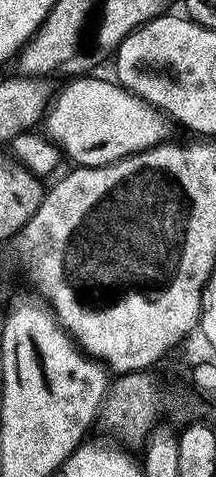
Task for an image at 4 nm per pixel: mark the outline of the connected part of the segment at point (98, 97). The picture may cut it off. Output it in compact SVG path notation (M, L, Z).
M96 74L77 75L69 79L65 83L68 85L55 93L42 121L48 139L59 146L67 159L69 156L73 160L73 165L81 168L97 168L125 160L127 156L165 143L171 137L168 135L173 125L169 117L153 104L108 80L99 80Z

